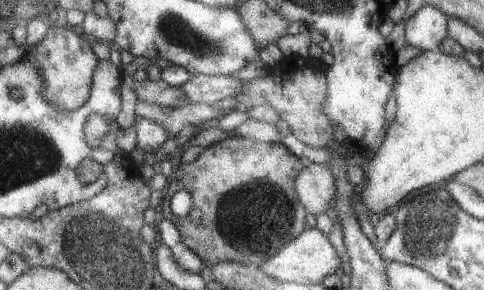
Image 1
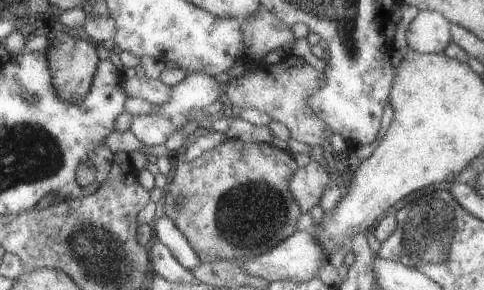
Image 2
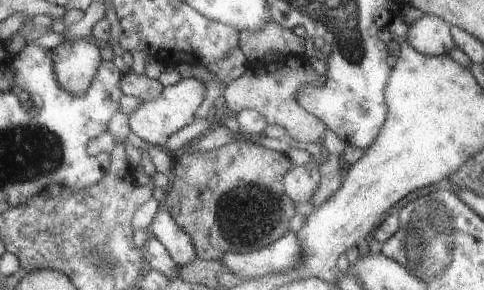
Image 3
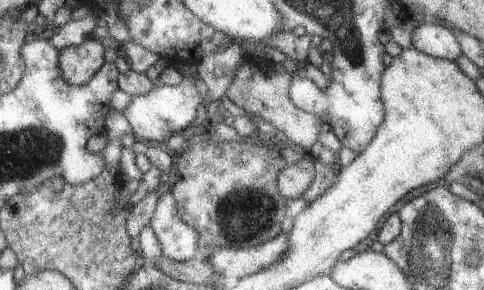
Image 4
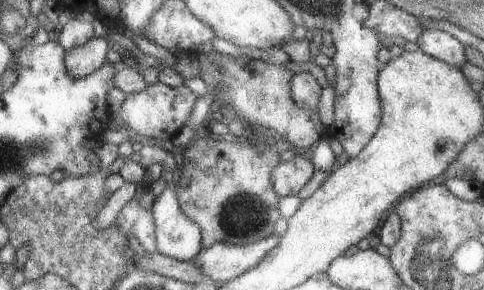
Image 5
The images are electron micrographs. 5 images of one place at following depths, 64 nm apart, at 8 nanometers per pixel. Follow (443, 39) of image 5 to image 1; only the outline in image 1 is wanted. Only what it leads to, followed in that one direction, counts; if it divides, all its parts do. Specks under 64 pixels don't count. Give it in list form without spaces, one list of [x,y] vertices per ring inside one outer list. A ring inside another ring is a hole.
[[[421,6],[405,22],[405,44],[417,48],[419,52],[437,50],[437,46],[443,44],[443,38],[447,38],[447,22],[449,18],[437,8]]]

